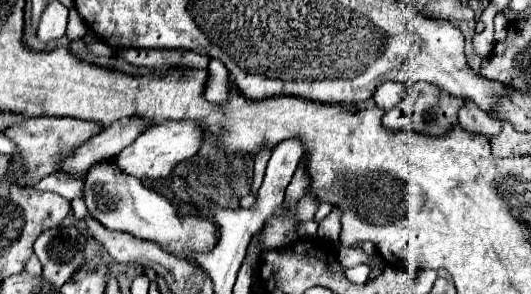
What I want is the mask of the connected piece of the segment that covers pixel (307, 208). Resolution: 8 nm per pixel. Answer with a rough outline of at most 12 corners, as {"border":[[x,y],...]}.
{"border":[[306,194],[296,208],[298,220],[312,220],[318,204],[316,194]]}

